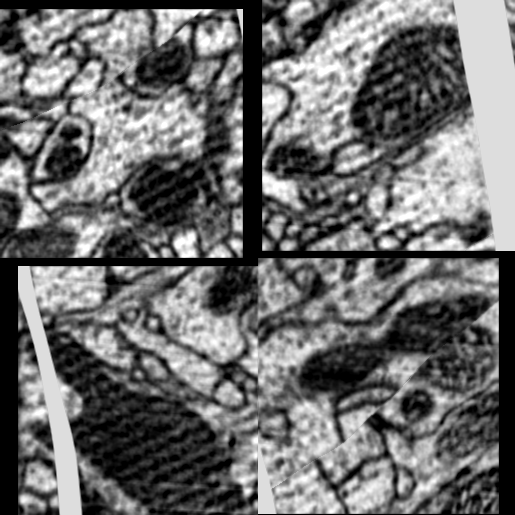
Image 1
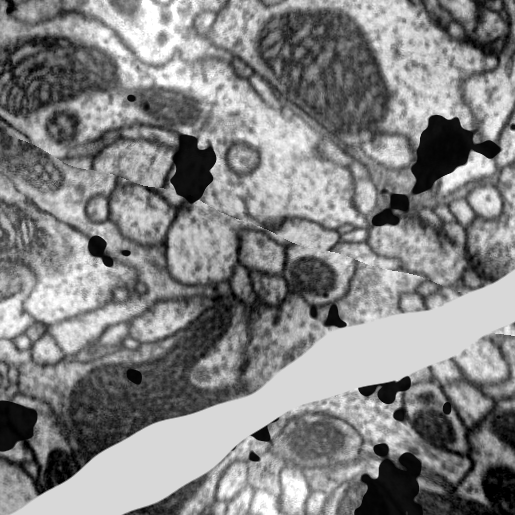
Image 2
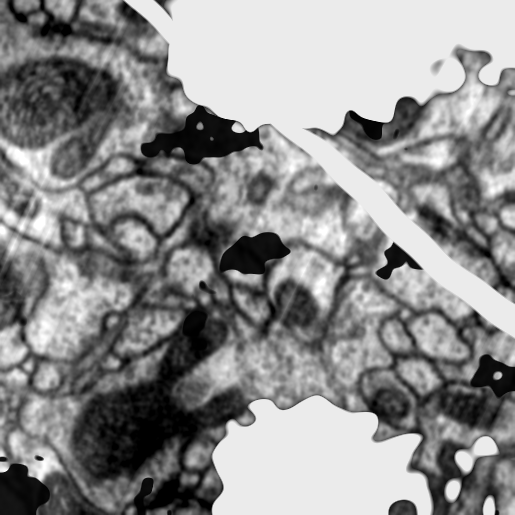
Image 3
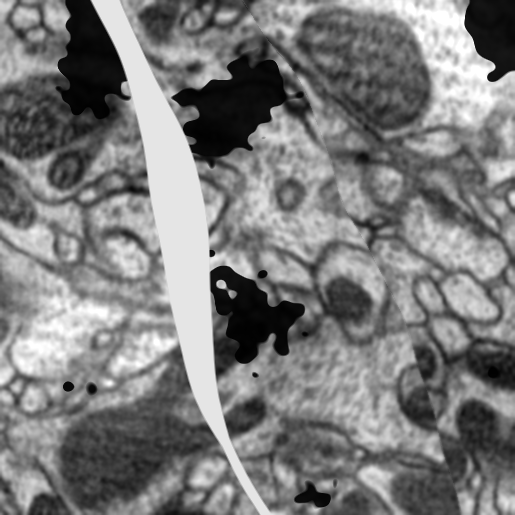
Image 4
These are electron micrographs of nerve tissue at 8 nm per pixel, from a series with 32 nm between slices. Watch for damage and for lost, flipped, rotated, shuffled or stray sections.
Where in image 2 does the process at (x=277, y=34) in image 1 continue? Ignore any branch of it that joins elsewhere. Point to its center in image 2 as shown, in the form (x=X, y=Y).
(x=491, y=27)

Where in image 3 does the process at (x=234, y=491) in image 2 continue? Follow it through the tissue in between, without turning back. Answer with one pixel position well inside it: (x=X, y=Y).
(x=199, y=455)

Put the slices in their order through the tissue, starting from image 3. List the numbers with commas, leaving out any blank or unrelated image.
3, 4, 2, 1

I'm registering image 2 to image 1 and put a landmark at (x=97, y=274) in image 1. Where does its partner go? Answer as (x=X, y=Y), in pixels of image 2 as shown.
(x=176, y=243)

